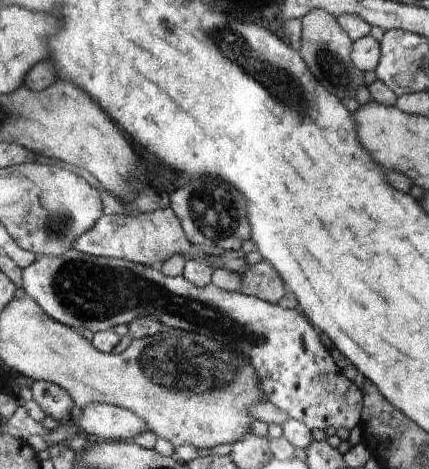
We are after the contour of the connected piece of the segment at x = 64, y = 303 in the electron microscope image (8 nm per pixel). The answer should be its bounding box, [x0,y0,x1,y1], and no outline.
[21,249,363,431]

